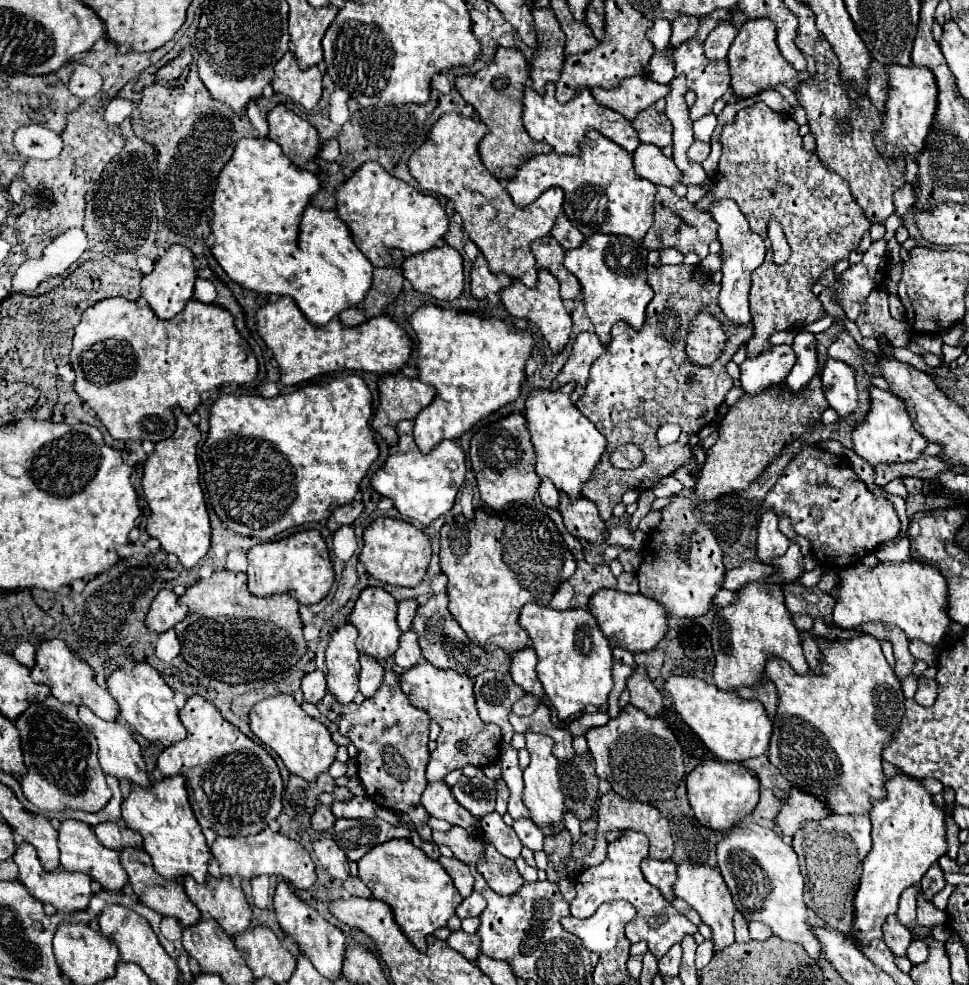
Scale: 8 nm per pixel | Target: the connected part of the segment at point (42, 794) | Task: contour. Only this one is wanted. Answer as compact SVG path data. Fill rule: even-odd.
M46 696L44 702L32 702L16 720L22 738L26 774L20 780L24 796L40 810L60 812L64 808L80 808L98 812L110 800L104 772L98 764L96 736L78 718L76 706L64 706L60 700Z

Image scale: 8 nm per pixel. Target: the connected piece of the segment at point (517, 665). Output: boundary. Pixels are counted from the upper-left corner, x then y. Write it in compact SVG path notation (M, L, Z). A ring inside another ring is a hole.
M528 646L526 650L520 650L512 656L512 666L510 666L510 674L514 678L514 682L526 692L526 694L532 694L536 696L536 700L540 704L546 704L550 708L551 720L555 726L560 727L562 722L558 719L557 712L552 705L552 702L548 702L544 690L542 690L542 682L538 680L538 674L536 674L536 652Z

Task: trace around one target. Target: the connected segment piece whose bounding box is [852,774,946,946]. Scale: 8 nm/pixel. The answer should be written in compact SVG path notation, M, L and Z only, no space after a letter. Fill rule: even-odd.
M894 776L886 782L888 796L872 802L872 850L864 858L864 872L854 898L852 936L860 944L882 938L882 924L898 912L898 900L908 886L922 880L926 870L946 854L944 840L944 810L936 808L930 792L920 786L920 780L910 776Z

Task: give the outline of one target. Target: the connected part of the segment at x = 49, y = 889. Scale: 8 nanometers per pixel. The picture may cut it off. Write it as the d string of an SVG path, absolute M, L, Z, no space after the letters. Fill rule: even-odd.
M22 842L18 844L16 848L16 854L12 856L14 862L18 864L20 868L20 874L18 874L18 880L24 882L24 886L28 888L28 892L44 902L44 904L52 904L58 912L76 912L76 910L84 910L88 906L88 900L90 900L90 894L92 894L92 888L90 888L90 882L92 878L88 878L88 874L80 874L80 872L68 872L68 870L62 870L62 874L56 874L56 872L48 872L40 866L40 860L38 860L38 854L36 850L32 850L32 846L28 846L28 842Z

